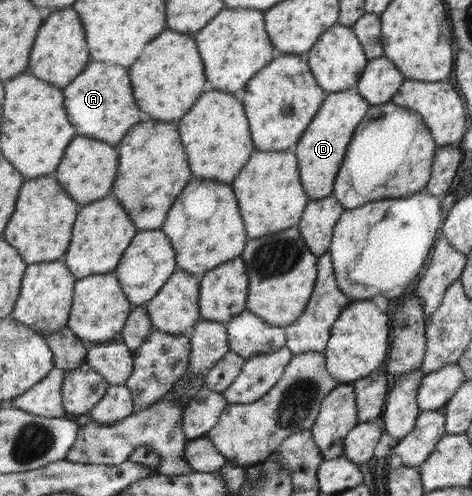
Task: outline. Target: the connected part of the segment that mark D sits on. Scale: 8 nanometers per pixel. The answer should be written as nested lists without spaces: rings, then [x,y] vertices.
[[[357,91],[328,93],[319,115],[294,149],[298,156],[302,184],[310,200],[321,200],[334,193],[334,183],[342,169],[341,163],[346,158],[347,147],[357,125],[363,121],[371,106]]]

